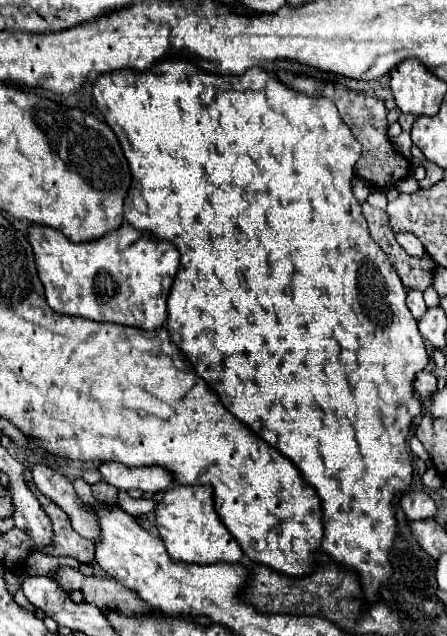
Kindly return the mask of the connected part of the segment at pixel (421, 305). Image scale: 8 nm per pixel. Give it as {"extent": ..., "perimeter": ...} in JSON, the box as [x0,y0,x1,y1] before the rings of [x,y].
{"extent":[407,291,427,321],"perimeter":[[[409,291],[407,293],[407,307],[413,313],[413,317],[419,321],[423,317],[423,313],[427,311],[427,305],[423,301],[423,293],[421,291]]]}

